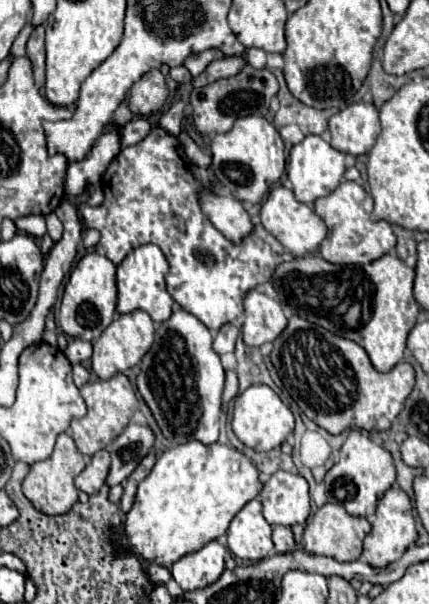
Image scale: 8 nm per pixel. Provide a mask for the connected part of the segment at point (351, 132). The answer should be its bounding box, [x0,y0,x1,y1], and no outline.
[330,101,380,153]

